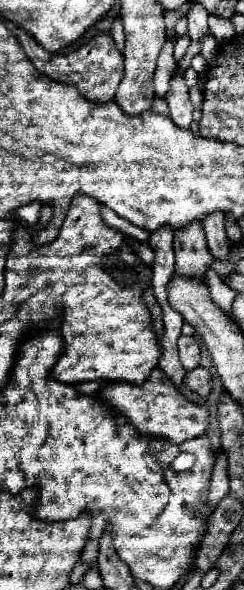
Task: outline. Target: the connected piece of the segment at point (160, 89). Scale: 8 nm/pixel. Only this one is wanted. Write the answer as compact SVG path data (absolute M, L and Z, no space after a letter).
M166 38L162 50L160 50L160 58L156 64L156 72L154 72L154 90L156 96L164 98L168 88L170 88L170 80L172 74L176 70L176 58L174 58L174 42L176 38Z

